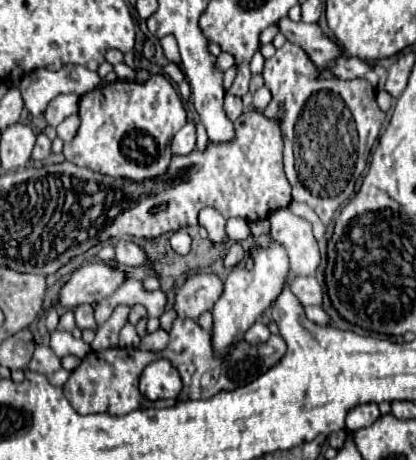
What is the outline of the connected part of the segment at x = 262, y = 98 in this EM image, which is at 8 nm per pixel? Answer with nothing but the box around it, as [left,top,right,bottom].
[253,86,271,112]

